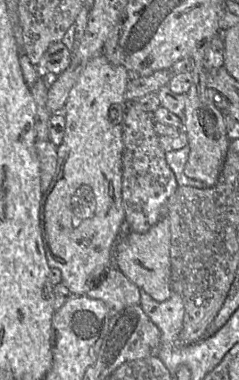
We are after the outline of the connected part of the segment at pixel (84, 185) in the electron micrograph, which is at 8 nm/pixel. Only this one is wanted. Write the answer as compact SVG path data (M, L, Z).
M101 54L86 65L70 90L63 109L65 132L62 143L57 147L57 170L49 188L43 193L40 212L47 262L50 268L60 270L61 283L75 296L86 295L105 279L113 244L125 220L122 202L122 128L130 103L125 99L130 78L131 75L124 66L111 64Z

